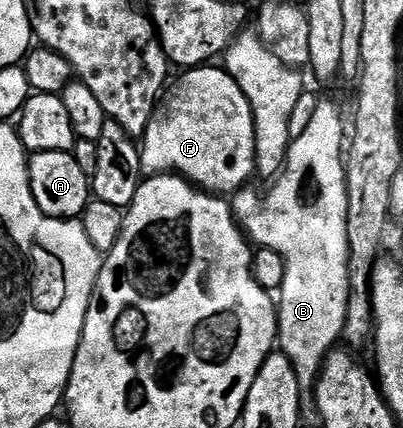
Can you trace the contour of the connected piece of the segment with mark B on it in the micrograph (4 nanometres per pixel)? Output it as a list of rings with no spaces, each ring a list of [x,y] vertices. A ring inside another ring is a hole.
[[[323,101],[311,113],[303,134],[287,146],[287,163],[283,172],[270,186],[264,197],[258,197],[251,187],[244,188],[234,198],[233,212],[244,234],[256,246],[277,251],[285,263],[283,288],[277,297],[279,335],[277,345],[288,357],[303,391],[314,390],[323,363],[340,344],[345,319],[349,311],[351,272],[349,271],[349,235],[347,234],[347,170],[345,168],[345,137],[343,141],[343,113],[331,101]]]

